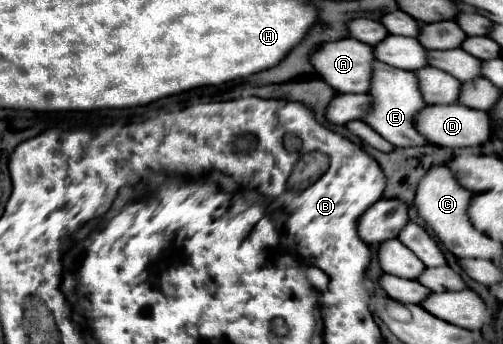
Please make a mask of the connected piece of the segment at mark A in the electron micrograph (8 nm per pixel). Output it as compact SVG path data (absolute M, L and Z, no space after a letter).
M352 37L334 41L334 43L326 43L312 55L312 65L316 67L316 71L322 75L322 79L328 85L338 89L340 93L346 93L346 91L370 91L376 61L378 59L374 55L374 47L370 47L370 45L366 45L366 43L358 41L358 39L352 39Z

